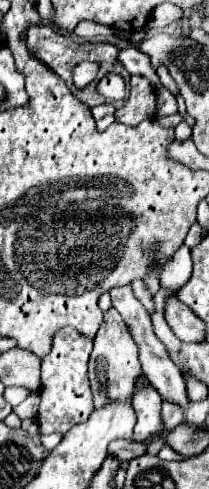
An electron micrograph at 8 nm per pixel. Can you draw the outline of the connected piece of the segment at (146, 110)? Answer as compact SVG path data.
M131 76L131 94L123 108L115 112L115 120L127 126L137 126L139 122L155 116L155 90L141 76Z

